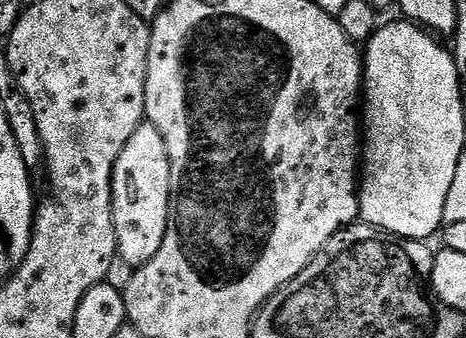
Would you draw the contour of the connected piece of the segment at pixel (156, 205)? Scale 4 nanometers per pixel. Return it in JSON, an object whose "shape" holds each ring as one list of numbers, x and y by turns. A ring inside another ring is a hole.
{"shape":[[147,122,140,125,138,130,134,130,134,138,130,138,130,142,126,142,126,146,122,146,122,154,118,154,118,162,114,166,114,174,112,175,112,217,114,218,114,230,116,231,116,250,121,261,125,260,129,264,129,269,135,270,140,265,150,262,150,258,154,258,154,254,158,254,158,250,162,246,162,238,166,238,166,226,168,225,168,207,170,206,170,158,166,154,166,142,162,142,162,134,158,134,158,130]]}

